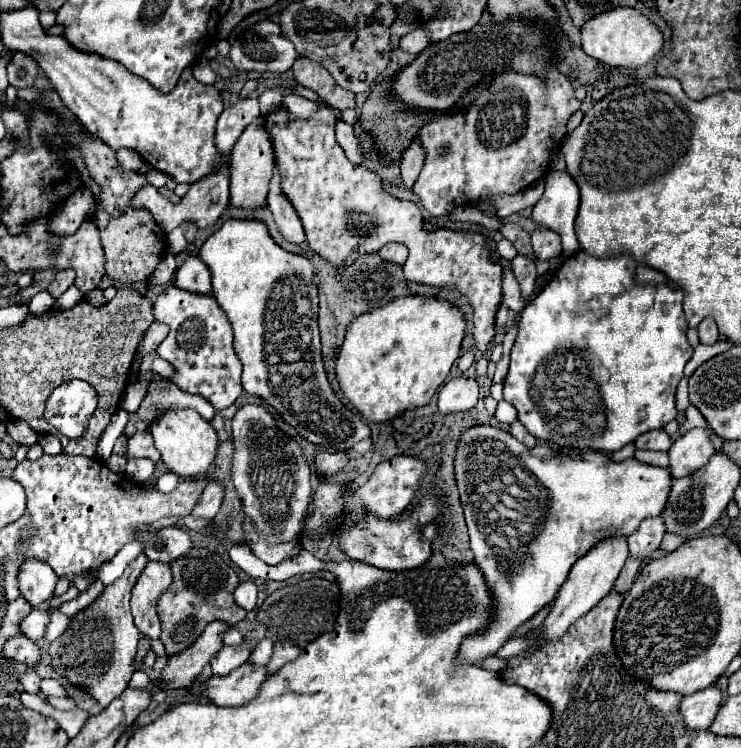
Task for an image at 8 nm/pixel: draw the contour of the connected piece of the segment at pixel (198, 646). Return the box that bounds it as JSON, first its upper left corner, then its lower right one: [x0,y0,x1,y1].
[162,620,230,688]

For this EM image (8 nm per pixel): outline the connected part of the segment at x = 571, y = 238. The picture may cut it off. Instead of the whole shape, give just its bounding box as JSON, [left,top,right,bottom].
[532,172,580,258]

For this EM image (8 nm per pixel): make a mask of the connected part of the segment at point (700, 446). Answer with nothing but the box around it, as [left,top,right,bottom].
[668,428,714,478]

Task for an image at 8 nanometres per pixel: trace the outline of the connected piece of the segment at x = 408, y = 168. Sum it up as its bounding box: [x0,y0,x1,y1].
[400,138,424,188]

